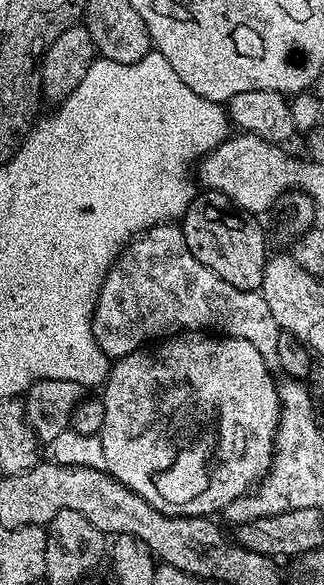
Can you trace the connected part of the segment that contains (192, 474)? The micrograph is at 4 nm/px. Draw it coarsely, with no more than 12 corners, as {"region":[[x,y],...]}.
{"region":[[247,339],[112,362],[110,477],[168,517],[228,510],[281,404]]}

